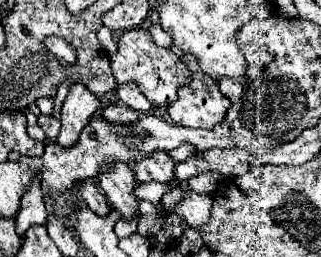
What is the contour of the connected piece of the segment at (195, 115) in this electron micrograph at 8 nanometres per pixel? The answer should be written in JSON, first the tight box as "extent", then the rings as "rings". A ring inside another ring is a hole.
{"extent":[168,54,232,128],"rings":[[[184,54],[182,58],[182,64],[186,64],[192,72],[192,78],[188,84],[180,86],[178,88],[178,98],[168,106],[168,114],[170,114],[170,120],[176,124],[176,126],[188,126],[188,128],[212,128],[216,126],[218,122],[224,120],[228,108],[232,106],[232,102],[220,92],[218,88],[218,82],[214,78],[210,78],[200,66],[198,66],[198,60],[192,56],[192,54]]]}

